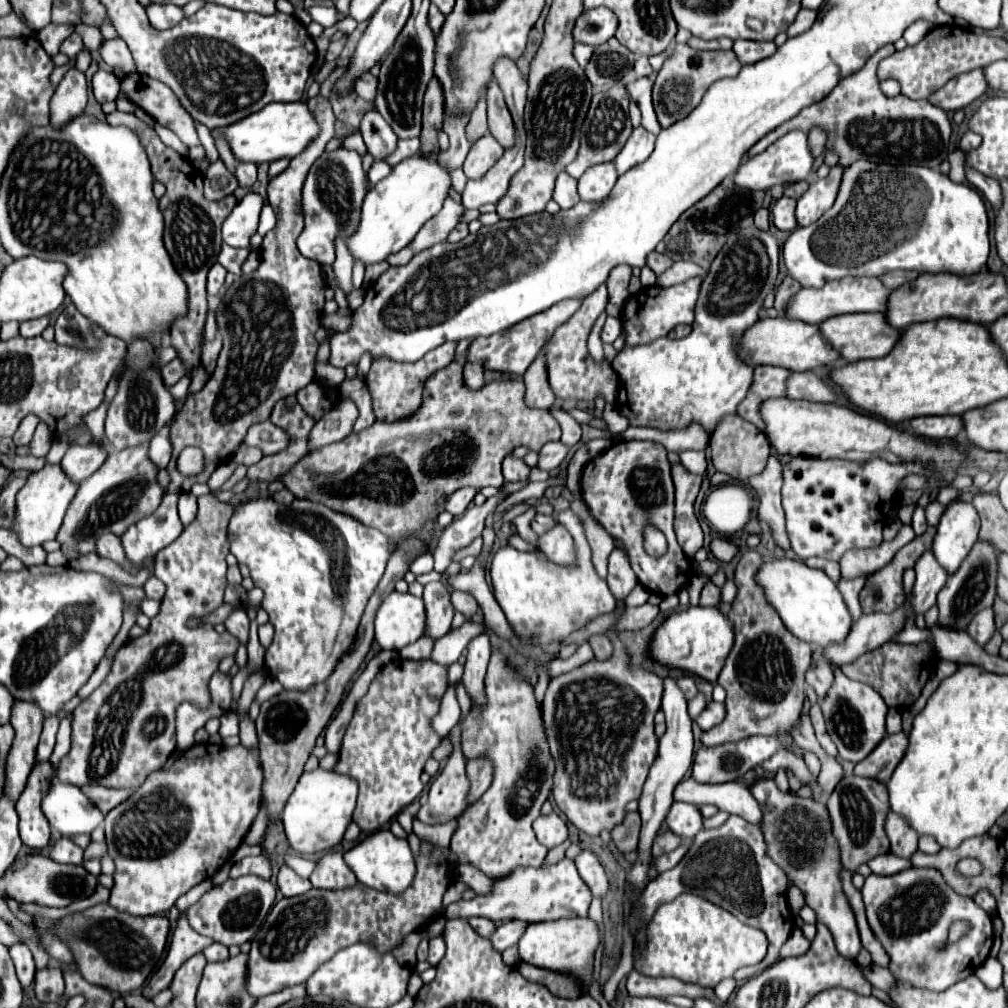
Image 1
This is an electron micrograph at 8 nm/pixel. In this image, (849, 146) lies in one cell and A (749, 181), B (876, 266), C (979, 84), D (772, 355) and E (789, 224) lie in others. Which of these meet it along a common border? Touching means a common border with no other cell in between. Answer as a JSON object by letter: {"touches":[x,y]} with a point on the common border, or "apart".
{"A":{"touches":[777,139]},"B":{"touches":[892,164]},"C":{"touches":[937,106]},"D":"apart","E":"apart"}

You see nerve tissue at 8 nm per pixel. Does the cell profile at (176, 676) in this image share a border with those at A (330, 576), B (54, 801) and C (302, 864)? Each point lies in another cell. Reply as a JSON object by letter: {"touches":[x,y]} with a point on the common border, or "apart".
{"A":{"touches":[227,529]},"B":{"touches":[65,782]},"C":"apart"}

